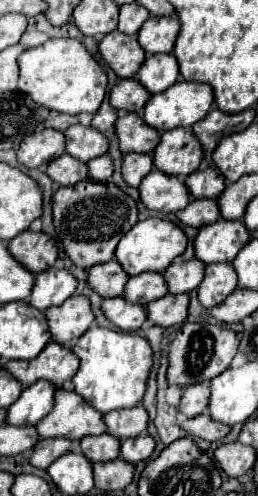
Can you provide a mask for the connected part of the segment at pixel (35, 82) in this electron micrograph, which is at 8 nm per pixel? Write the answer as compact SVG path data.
M50 39L40 47L24 51L18 59L18 65L18 89L48 109L68 115L94 113L104 101L108 89L108 75L78 39Z

